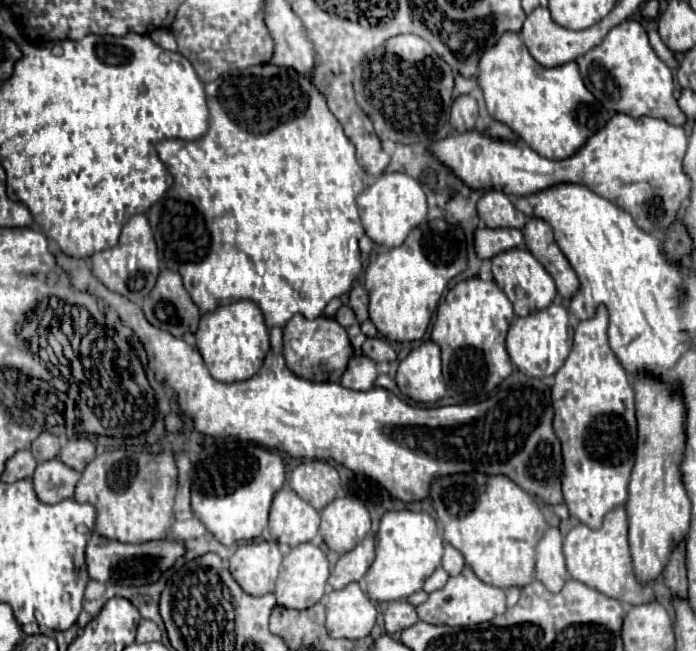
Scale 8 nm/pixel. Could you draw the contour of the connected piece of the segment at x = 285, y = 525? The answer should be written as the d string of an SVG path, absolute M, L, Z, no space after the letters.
M285 486L273 498L269 530L279 544L293 548L315 538L319 530L319 512L309 502L303 502L289 486Z

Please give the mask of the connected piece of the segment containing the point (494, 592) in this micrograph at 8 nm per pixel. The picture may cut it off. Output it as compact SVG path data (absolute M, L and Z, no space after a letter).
M469 566L461 570L461 574L447 580L447 584L429 594L429 600L417 606L417 614L423 622L429 624L447 624L447 626L471 626L487 622L505 612L505 590L481 582Z

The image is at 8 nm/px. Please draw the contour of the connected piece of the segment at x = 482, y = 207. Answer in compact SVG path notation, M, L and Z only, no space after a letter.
M489 190L477 204L479 218L489 228L523 228L525 214L517 210L509 196L499 190Z

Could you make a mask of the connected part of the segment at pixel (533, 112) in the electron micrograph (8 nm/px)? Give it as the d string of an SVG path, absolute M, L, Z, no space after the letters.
M517 32L503 34L491 50L485 50L477 80L489 116L509 126L517 138L549 160L571 156L609 118L609 112L601 110L601 104L585 88L577 62L545 68L529 54Z

